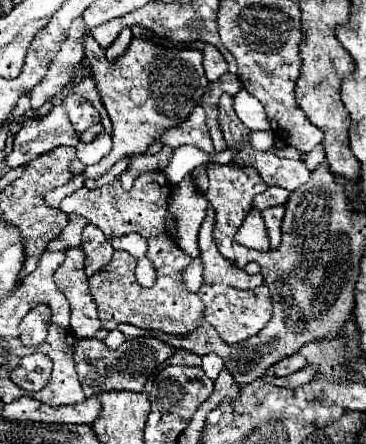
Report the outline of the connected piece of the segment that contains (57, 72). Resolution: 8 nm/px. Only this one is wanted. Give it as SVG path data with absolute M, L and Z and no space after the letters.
M83 18L75 20L75 24L71 24L67 40L65 40L63 48L57 52L55 60L51 62L47 76L31 90L31 108L33 110L41 108L49 98L53 98L57 94L59 88L63 88L71 80L71 74L83 60L81 38L83 38L85 30L87 30L87 24L83 22Z

